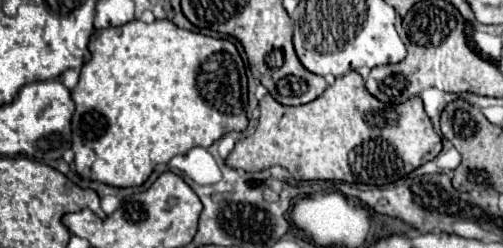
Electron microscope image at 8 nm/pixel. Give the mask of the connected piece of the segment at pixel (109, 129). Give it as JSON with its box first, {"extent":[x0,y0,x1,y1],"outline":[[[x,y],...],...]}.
{"extent":[71,20,247,188],"outline":[[[131,20],[125,26],[111,26],[103,30],[95,30],[93,38],[89,40],[89,50],[91,50],[91,60],[81,68],[79,84],[71,90],[71,98],[75,102],[75,114],[71,118],[71,128],[73,128],[73,152],[75,152],[75,168],[81,176],[89,180],[99,180],[109,186],[117,188],[129,188],[129,186],[141,186],[153,168],[161,162],[169,162],[177,154],[185,154],[195,146],[209,148],[215,140],[219,140],[227,132],[243,132],[247,128],[247,116],[245,116],[245,106],[247,106],[247,76],[245,76],[245,66],[243,60],[231,40],[223,38],[211,38],[203,36],[199,32],[183,30],[175,26],[169,20],[155,20],[151,24],[145,24],[141,20]]]}

